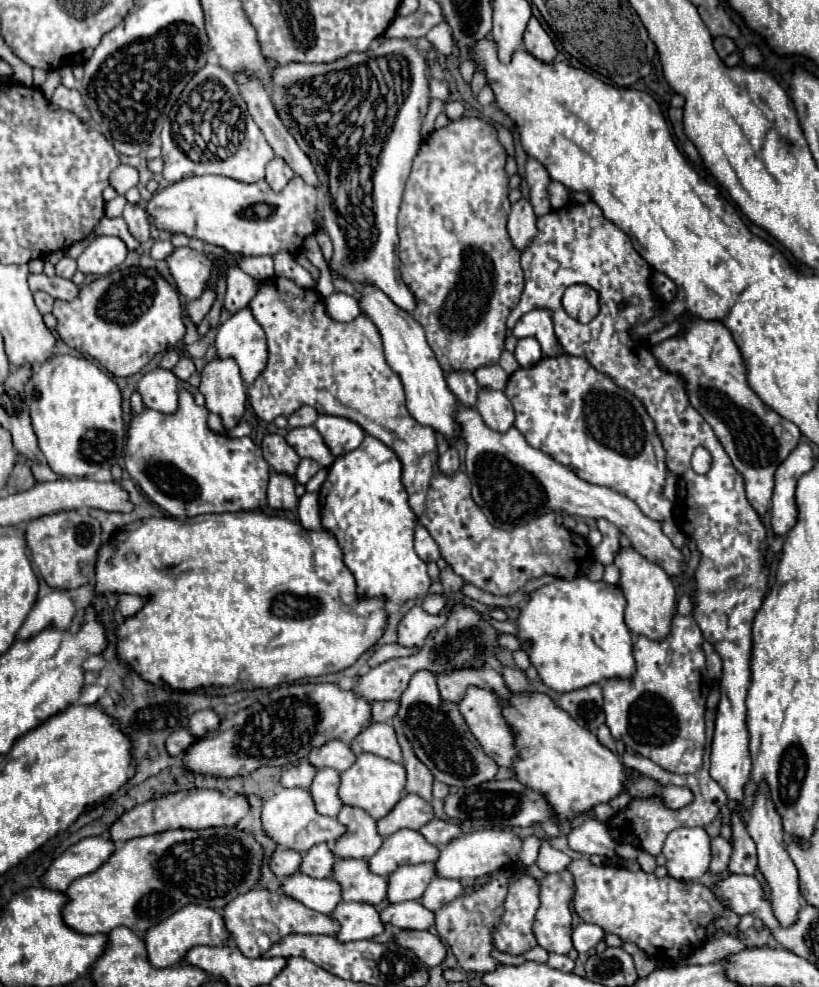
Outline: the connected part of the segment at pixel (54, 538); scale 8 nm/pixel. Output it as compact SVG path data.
M60 511L28 523L26 541L42 579L54 589L78 589L94 581L100 549L100 523L86 511Z

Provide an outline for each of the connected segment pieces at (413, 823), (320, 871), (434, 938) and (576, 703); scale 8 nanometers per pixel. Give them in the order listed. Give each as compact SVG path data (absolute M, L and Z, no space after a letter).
M406 793L396 807L378 821L378 833L388 837L400 829L420 829L434 819L432 805L416 793Z
M320 843L304 853L304 861L300 867L300 873L306 873L310 877L332 877L332 869L338 857L332 853L332 847L328 843Z
M402 931L396 943L404 949L414 951L428 967L436 967L446 959L446 945L438 935L430 931Z
M588 685L578 691L562 693L558 707L562 707L580 727L586 727L592 733L596 733L598 727L604 723L600 685Z

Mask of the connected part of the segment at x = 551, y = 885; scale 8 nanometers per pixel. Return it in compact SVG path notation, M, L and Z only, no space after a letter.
M560 871L546 875L540 883L540 909L534 919L534 935L536 941L542 949L548 953L568 953L572 949L572 911L570 911L570 901L574 897L574 879L570 871Z

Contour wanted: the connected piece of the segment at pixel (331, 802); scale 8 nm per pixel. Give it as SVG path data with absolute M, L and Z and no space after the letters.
M326 767L326 769L318 769L314 783L310 787L310 793L314 797L316 809L322 815L338 815L338 811L342 809L342 799L338 797L338 783L340 783L340 773Z

